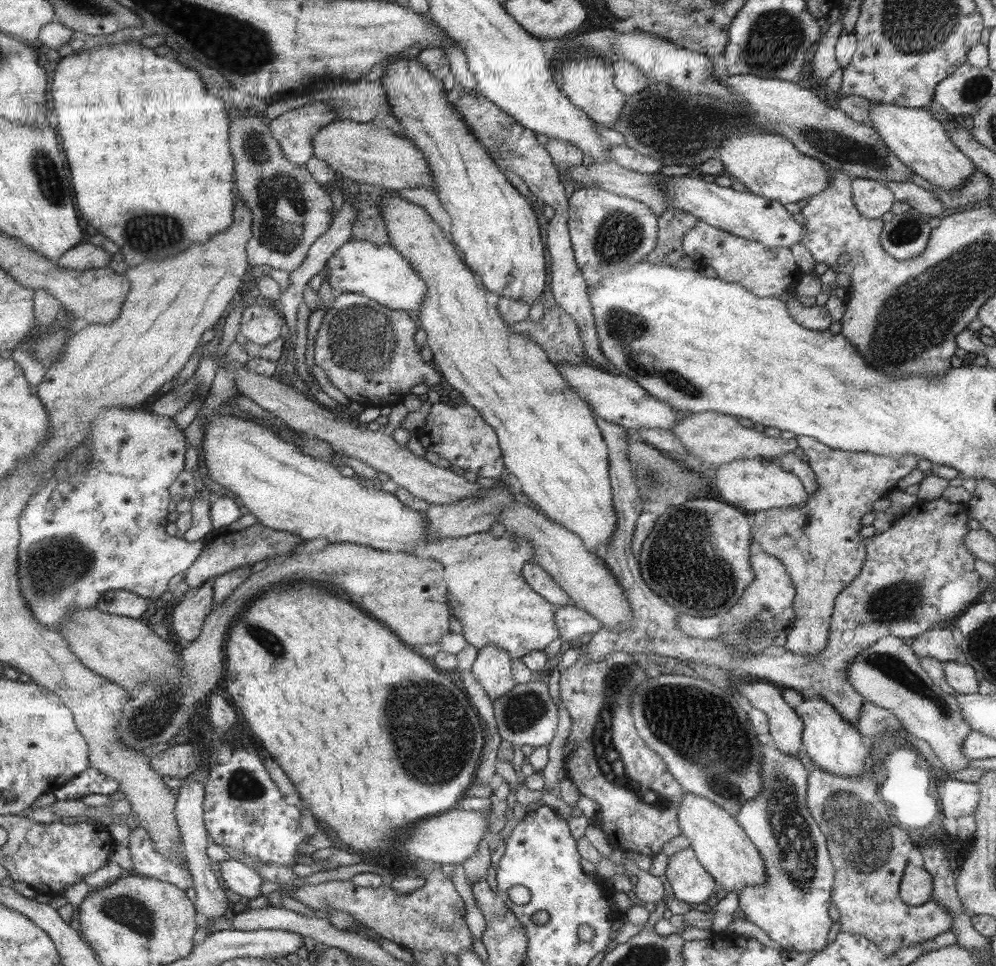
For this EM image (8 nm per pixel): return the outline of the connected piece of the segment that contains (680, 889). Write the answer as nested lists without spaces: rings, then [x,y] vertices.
[[[691,847],[683,848],[666,858],[664,875],[673,897],[685,904],[701,904],[713,892],[713,877],[700,865]]]

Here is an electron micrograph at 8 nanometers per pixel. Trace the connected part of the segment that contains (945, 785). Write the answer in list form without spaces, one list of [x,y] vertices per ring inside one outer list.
[[[948,778],[938,785],[934,793],[944,818],[971,815],[979,804],[980,789],[975,783]]]

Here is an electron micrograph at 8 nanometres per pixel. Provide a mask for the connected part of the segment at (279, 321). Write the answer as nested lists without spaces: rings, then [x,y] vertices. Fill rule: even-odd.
[[[249,305],[242,312],[238,332],[253,344],[269,344],[284,335],[284,320],[277,309]]]

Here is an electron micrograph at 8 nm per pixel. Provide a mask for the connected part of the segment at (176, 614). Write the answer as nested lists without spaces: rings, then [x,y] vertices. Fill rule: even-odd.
[[[207,580],[177,603],[171,616],[173,643],[178,643],[183,648],[199,636],[214,604],[212,592],[212,584]]]

